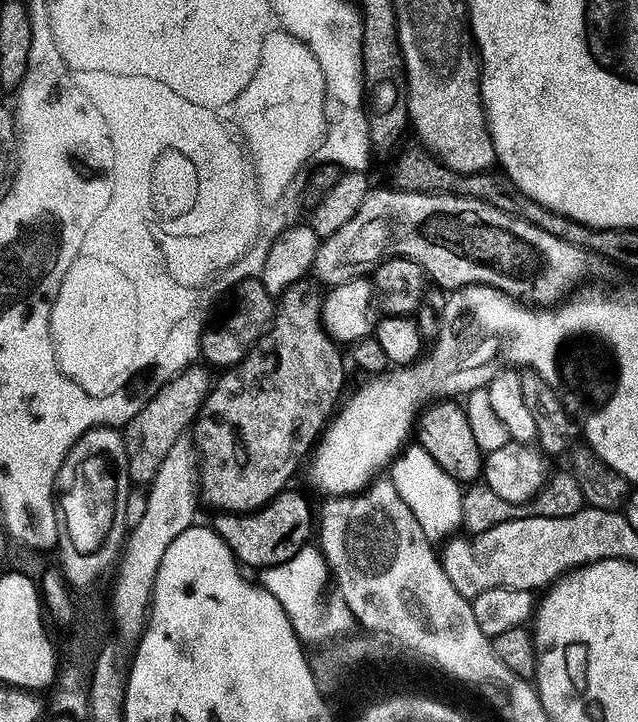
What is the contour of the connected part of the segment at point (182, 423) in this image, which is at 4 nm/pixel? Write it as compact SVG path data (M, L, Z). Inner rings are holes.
M189 366L171 379L165 379L149 395L148 401L138 410L138 414L123 425L122 435L129 479L151 480L173 445L195 421L196 413L200 411L200 406L208 397L214 383L213 373L207 367L204 367L205 369L196 367L198 366Z

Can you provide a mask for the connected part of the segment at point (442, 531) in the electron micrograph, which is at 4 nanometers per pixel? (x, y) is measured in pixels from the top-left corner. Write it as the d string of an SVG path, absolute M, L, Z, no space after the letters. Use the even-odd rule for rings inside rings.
M405 447L390 465L390 479L403 502L406 502L406 505L414 512L419 525L422 526L422 530L431 541L443 541L461 527L461 485L454 478L450 478L450 474L446 474L442 470L442 466L438 466L438 462L434 462L434 458L430 458L430 454L426 454L424 448Z

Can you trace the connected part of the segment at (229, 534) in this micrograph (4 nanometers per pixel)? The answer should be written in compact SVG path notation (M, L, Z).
M292 491L281 492L269 504L263 504L254 512L220 512L217 515L218 518L214 521L216 533L222 538L222 542L226 542L226 546L241 565L249 564L250 567L257 568L257 570L273 568L275 564L281 564L294 558L294 554L298 554L298 550L309 543L308 535L311 532L313 535L314 532L314 508L312 512L307 498L302 493Z

